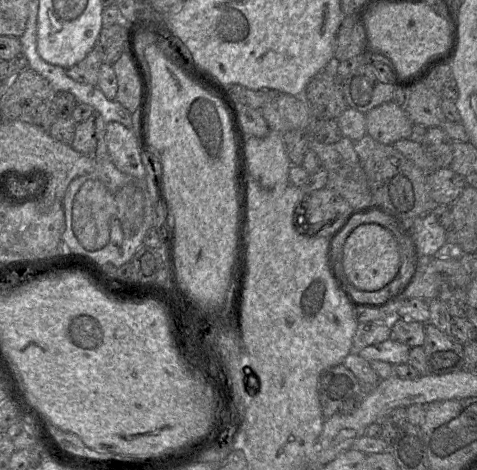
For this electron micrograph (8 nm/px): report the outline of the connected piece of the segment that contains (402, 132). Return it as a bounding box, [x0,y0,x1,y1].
[366,101,413,145]

